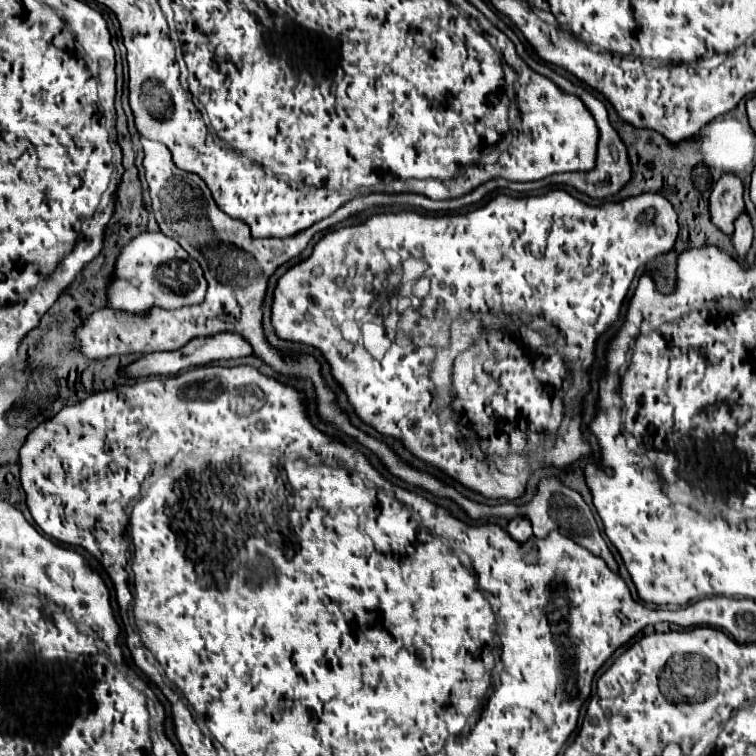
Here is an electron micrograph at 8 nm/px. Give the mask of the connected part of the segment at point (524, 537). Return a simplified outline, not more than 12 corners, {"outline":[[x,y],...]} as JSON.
{"outline":[[512,519],[506,531],[514,541],[526,543],[532,537],[530,523]]}

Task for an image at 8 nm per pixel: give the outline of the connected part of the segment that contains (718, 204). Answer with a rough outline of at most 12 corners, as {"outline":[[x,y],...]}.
{"outline":[[722,175],[710,193],[712,223],[732,237],[744,213],[742,181]]}

